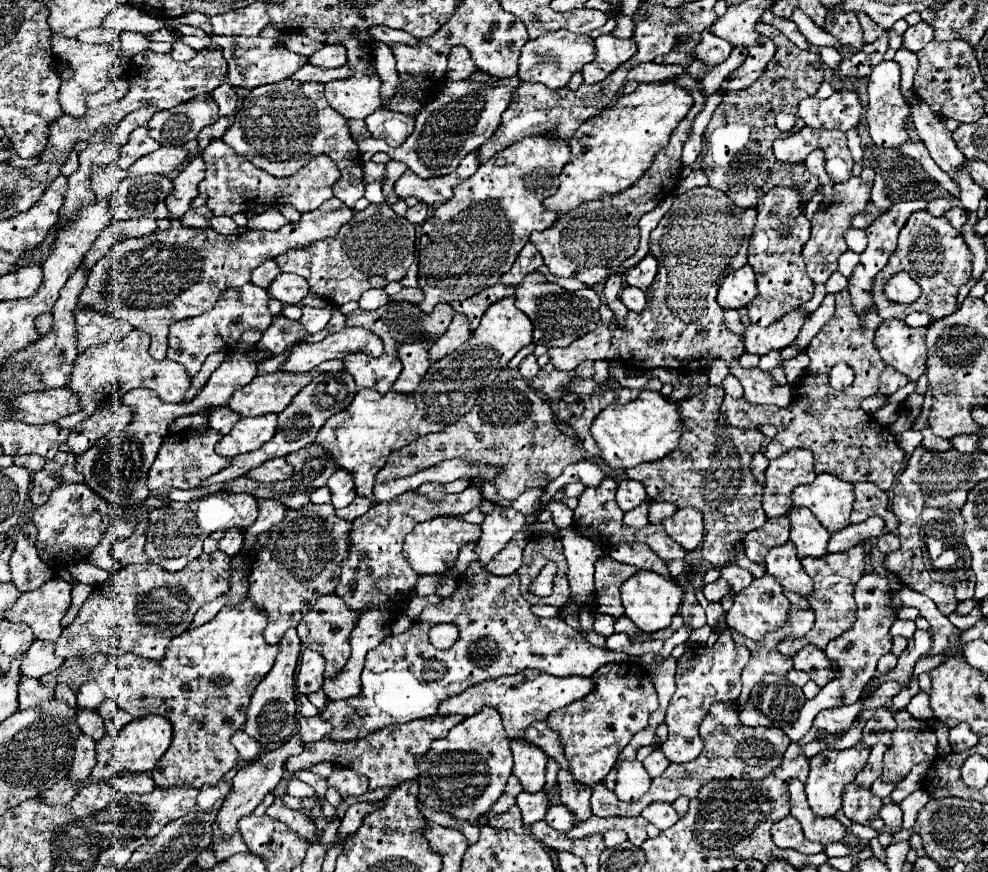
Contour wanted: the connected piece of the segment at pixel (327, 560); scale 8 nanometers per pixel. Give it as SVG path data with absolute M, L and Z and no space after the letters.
M309 502L301 510L287 508L285 520L273 528L269 544L263 546L263 550L259 552L259 558L249 576L249 584L251 584L249 598L253 600L253 604L257 608L261 608L267 614L267 620L269 620L267 628L263 630L267 644L277 644L281 640L281 636L285 634L285 630L291 628L295 622L299 622L303 618L303 614L307 614L311 610L311 606L315 604L315 600L321 594L333 594L335 586L339 584L339 574L341 574L339 562L347 558L349 530L351 530L351 522L337 518L333 504L317 506L317 504Z

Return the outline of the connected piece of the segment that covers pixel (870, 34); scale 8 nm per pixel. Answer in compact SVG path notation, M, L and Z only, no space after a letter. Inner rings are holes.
M864 12L857 13L857 18L863 30L863 41L865 44L871 44L885 32L885 28L879 28Z

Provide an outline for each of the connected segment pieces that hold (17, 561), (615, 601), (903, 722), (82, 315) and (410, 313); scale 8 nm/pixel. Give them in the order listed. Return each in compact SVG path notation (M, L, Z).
M29 522L21 528L15 540L15 552L9 560L11 582L21 594L39 588L43 582L47 582L53 576L53 570L39 560L35 550L35 540L37 540L37 530Z
M609 556L599 558L595 562L595 592L597 592L597 604L601 608L595 610L619 618L623 614L620 587L637 571L635 566L621 564L617 560L611 560Z
M905 708L895 712L897 728L891 734L893 746L885 756L885 768L881 774L883 782L901 782L915 764L933 762L937 752L935 730L925 720L915 720Z
M79 310L75 314L75 330L77 330L77 352L81 354L91 346L99 346L127 336L133 330L133 326L109 314L101 314L95 310Z
M391 300L385 306L381 306L379 310L373 310L373 312L357 310L353 314L349 314L347 316L347 326L363 326L363 328L371 330L373 334L377 334L383 340L385 352L389 356L397 356L397 348L405 342L427 342L427 340L435 342L441 336L441 332L447 330L447 324L453 320L453 316L455 316L455 310L447 304L439 304L435 308L435 312L425 314L419 308L415 308L415 304L411 304L411 302Z

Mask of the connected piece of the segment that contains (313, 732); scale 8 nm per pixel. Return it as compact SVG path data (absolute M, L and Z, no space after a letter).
M319 716L301 718L301 722L299 722L299 738L303 740L303 744L321 740L325 734L329 734L329 730L331 730L331 724L327 724Z

